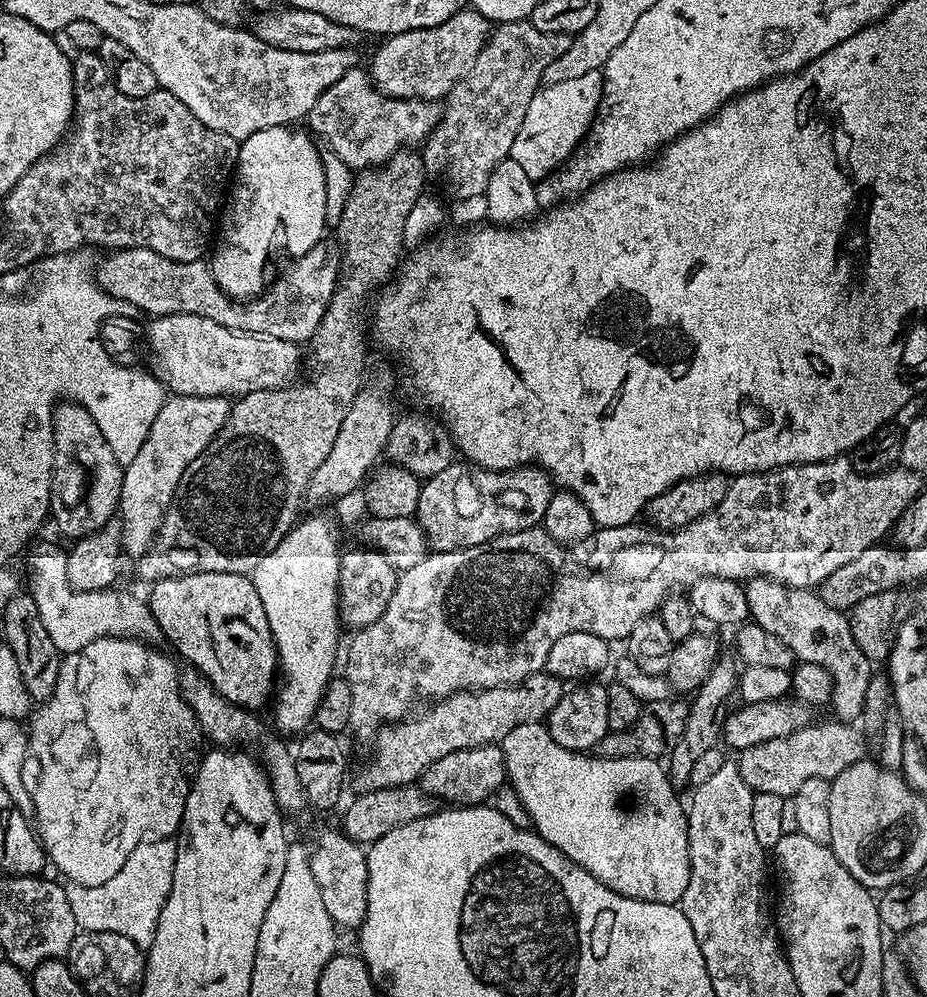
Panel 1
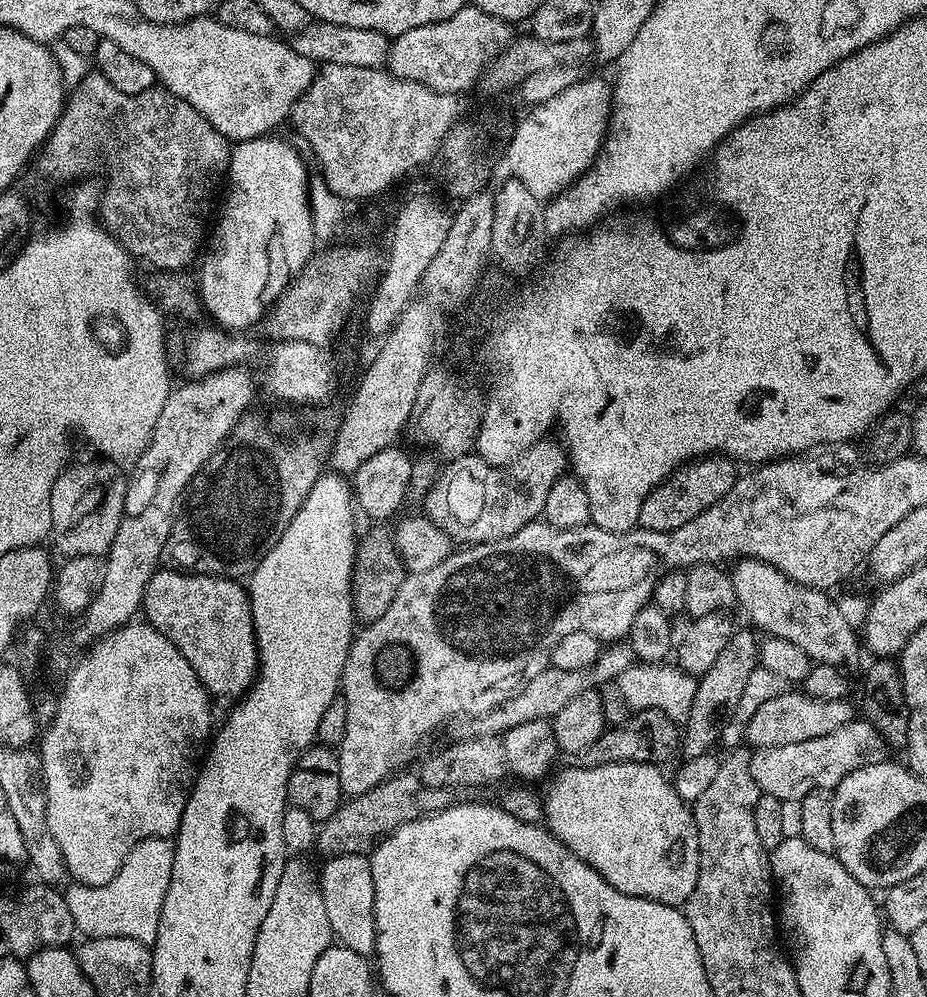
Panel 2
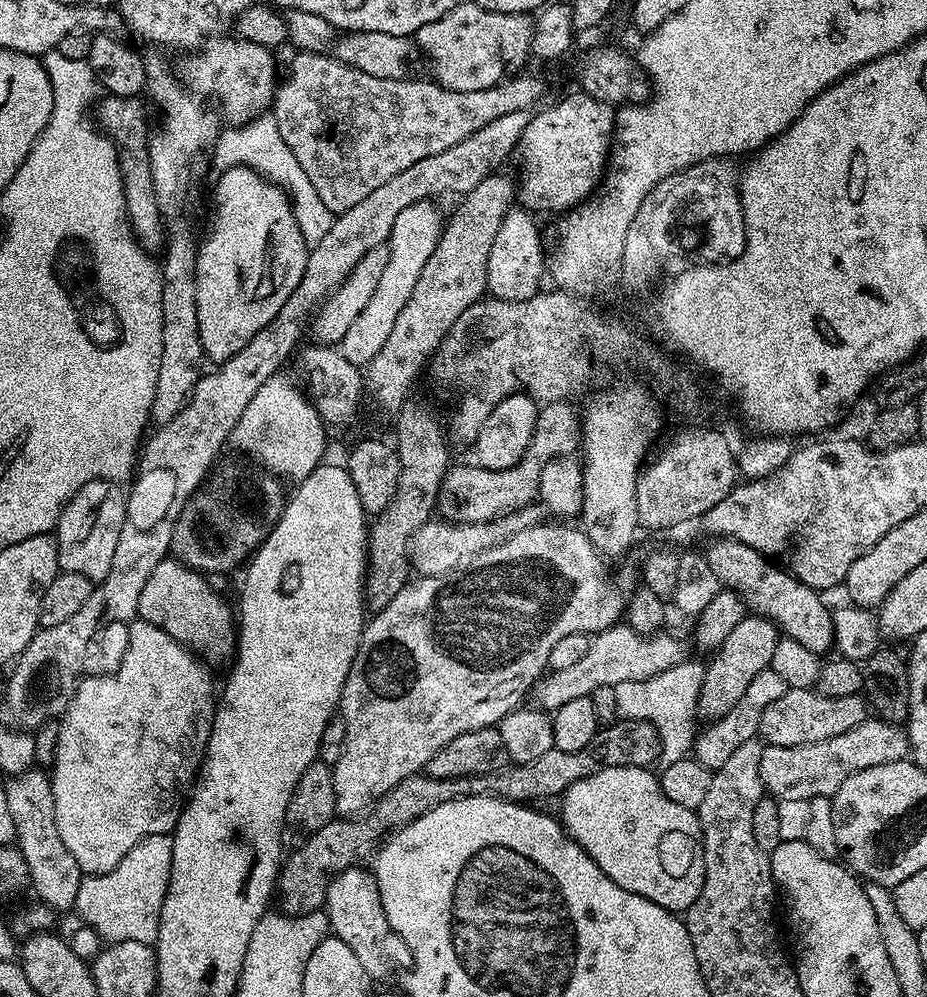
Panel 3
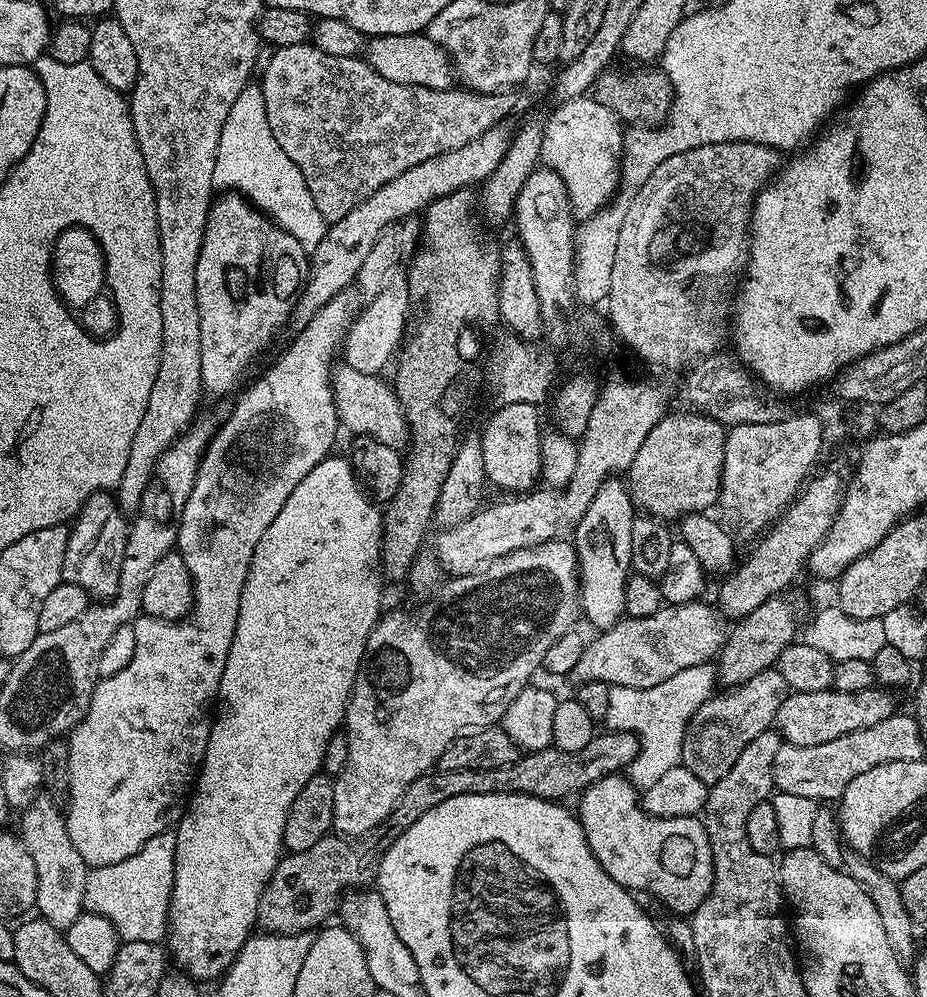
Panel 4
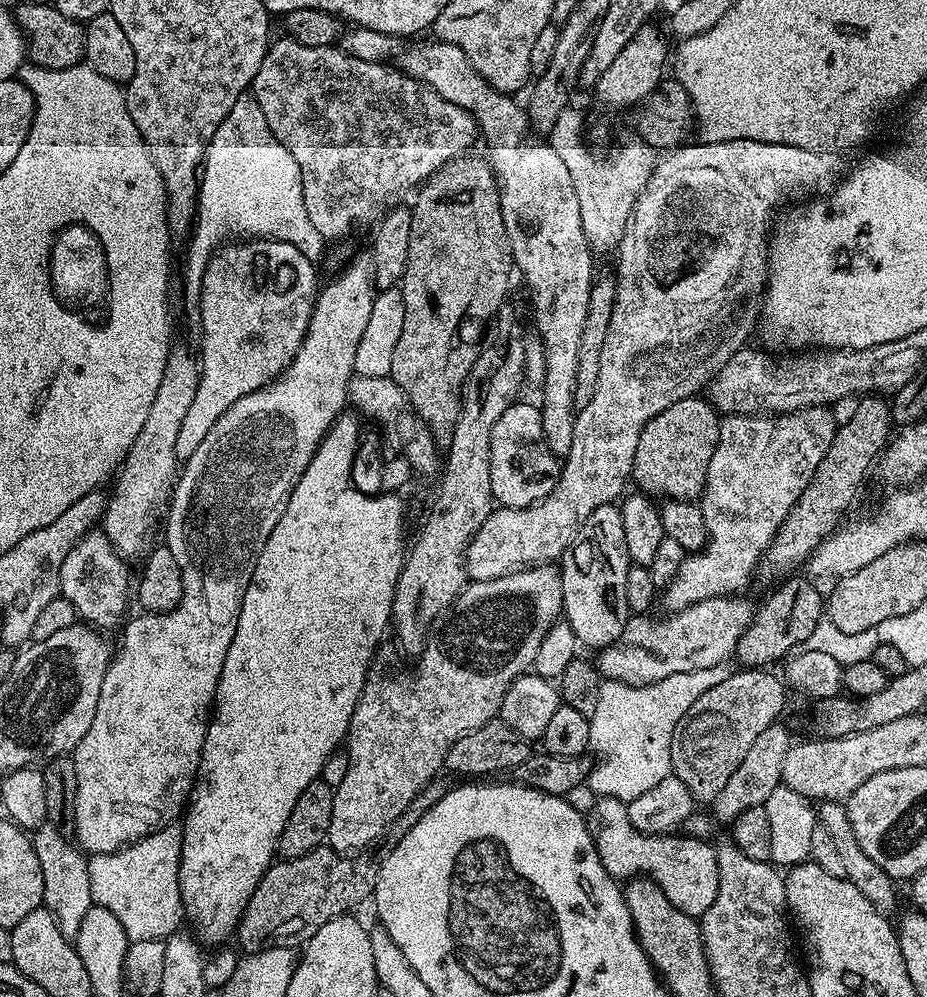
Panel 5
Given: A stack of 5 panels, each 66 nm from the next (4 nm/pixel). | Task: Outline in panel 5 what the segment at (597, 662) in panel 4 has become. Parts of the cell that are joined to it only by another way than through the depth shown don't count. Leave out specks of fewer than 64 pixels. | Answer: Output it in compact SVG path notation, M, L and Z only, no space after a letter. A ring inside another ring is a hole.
M740 594L715 596L681 612L673 612L667 617L669 620L660 620L657 624L648 614L629 615L622 634L609 648L599 653L598 667L601 677L605 681L616 680L618 683L646 685L658 683L674 674L705 670L707 667L718 666L719 663L727 661L735 653L738 638L742 638L754 615L754 604L743 598L744 596Z

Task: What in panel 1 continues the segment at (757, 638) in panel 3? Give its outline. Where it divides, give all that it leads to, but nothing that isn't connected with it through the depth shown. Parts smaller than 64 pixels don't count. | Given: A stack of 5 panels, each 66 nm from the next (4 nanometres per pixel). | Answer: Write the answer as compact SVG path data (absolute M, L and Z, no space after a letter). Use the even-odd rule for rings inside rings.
M727 658L717 660L714 670L710 670L710 678L706 678L706 682L702 682L702 686L691 697L686 730L682 730L682 738L678 738L678 746L674 746L674 750L666 757L666 771L673 785L687 785L690 770L694 770L698 758L702 758L706 750L717 747L721 743L724 719L730 713L728 699L731 696L735 697L738 692L737 661L732 660L727 660Z

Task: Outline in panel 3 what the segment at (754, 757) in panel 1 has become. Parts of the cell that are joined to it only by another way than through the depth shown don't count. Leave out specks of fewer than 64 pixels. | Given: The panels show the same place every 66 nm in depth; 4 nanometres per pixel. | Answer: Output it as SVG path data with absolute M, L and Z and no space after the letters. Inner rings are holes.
M869 718L854 726L854 730L846 730L846 734L838 734L837 737L812 745L765 746L760 777L767 795L779 801L833 797L838 786L842 786L850 774L858 774L858 770L866 770L870 766L886 766L886 762L898 762L905 759L909 752L908 734L901 725Z

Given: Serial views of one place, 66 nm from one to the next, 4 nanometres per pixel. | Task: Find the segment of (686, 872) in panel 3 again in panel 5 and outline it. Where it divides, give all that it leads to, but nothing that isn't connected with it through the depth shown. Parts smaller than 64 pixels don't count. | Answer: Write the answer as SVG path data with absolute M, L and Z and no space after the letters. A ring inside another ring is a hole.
M601 796L596 800L596 828L594 824L594 839L596 849L598 850L598 858L602 862L602 866L606 866L606 874L610 874L618 882L627 881L629 878L647 878L660 887L662 894L666 894L668 901L678 910L682 910L687 916L699 918L706 914L706 910L710 910L710 906L714 906L714 898L718 898L718 858L716 857L716 848L708 845L704 840L695 840L692 836L676 836L680 834L649 834L647 832L638 831L630 822L628 817L628 805L621 800L615 800L614 797Z

